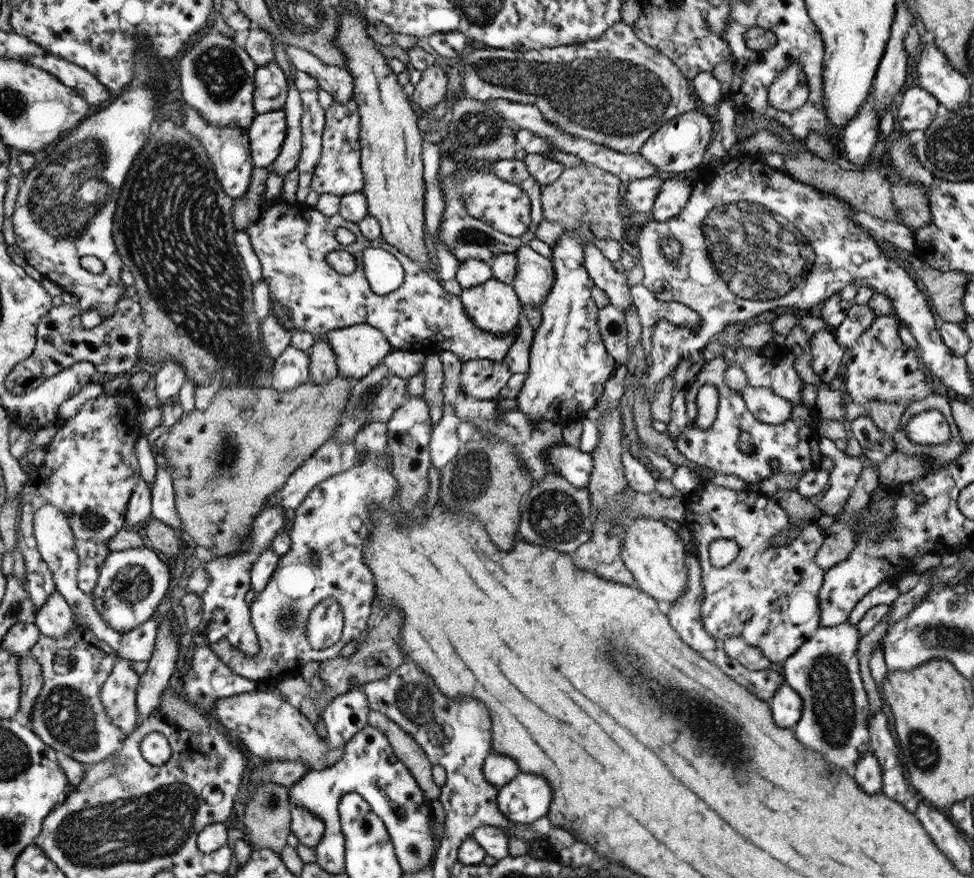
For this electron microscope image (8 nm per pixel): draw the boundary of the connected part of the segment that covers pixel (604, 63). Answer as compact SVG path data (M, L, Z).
M624 22L612 25L600 38L584 43L540 50L474 48L470 54L462 52L460 56L461 61L458 56L451 66L459 69L466 97L483 102L502 98L534 105L548 122L558 125L565 133L622 154L638 153L657 129L672 117L696 108L690 82L680 69L665 54L642 42L634 34L633 27Z

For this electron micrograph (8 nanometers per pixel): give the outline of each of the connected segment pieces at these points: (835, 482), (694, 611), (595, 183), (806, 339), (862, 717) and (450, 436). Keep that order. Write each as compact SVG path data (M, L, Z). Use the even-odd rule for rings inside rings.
M822 437L819 440L819 448L823 456L832 458L834 467L829 474L830 488L822 496L817 507L821 510L822 515L835 516L845 506L865 467L862 465L860 456L846 456L836 448L835 442L828 438Z
M690 554L686 560L686 568L689 572L687 591L676 602L670 602L669 623L692 650L712 659L713 653L721 644L705 629L702 622L701 606L704 589L701 567L694 554Z
M590 163L565 168L554 182L541 187L543 215L535 237L552 248L564 233L570 231L590 242L597 239L622 242L625 223L620 210L624 185L625 182L615 174Z
M819 316L818 320L804 320L800 326L796 323L784 341L784 348L794 355L794 369L802 381L816 385L818 388L823 383L821 378L811 368L811 337L817 331L830 328Z
M849 621L835 627L820 626L812 638L799 646L799 650L796 650L782 663L784 667L782 675L785 683L800 695L803 705L800 720L794 726L796 736L802 745L820 753L829 764L834 766L827 768L827 773L831 773L834 769L846 771L850 764L858 763L860 758L870 751L867 725L871 706L868 704L868 695L860 676L857 655L859 640L858 627Z
M450 403L444 404L443 416L444 418L433 426L429 441L431 466L439 469L455 458L462 447L456 434L460 421Z

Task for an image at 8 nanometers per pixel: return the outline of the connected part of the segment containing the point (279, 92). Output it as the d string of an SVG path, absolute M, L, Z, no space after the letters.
M275 60L258 67L254 96L256 116L282 109L287 99L288 86L288 77Z

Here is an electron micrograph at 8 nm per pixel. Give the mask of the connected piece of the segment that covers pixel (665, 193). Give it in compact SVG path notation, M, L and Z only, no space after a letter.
M666 179L660 187L660 192L655 198L652 217L656 222L667 222L670 218L680 214L690 198L694 180L686 179Z

